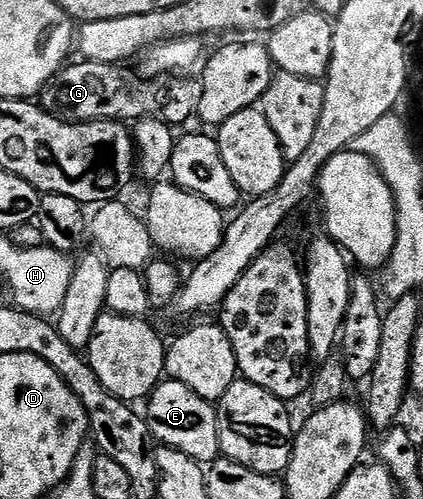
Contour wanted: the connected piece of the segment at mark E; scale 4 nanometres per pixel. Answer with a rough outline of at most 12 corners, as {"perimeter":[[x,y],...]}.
{"perimeter":[[167,378],[145,401],[160,445],[220,459],[219,413]]}

